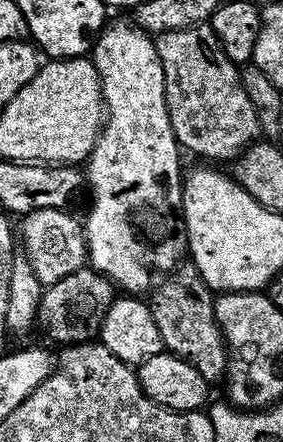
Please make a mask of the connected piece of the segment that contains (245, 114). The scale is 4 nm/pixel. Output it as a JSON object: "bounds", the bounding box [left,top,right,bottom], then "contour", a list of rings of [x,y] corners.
{"bounds":[156,25,259,163],"contour":[[[195,25],[183,31],[170,31],[156,39],[158,59],[166,78],[166,104],[172,121],[174,136],[187,152],[199,155],[202,159],[219,159],[226,163],[237,160],[259,138],[258,114],[242,84],[242,72],[228,54],[227,48],[220,45],[214,27]]]}

